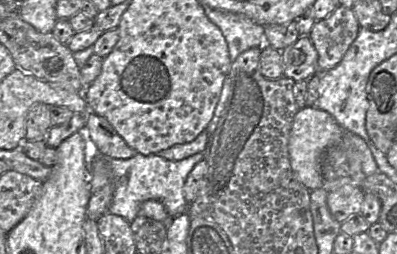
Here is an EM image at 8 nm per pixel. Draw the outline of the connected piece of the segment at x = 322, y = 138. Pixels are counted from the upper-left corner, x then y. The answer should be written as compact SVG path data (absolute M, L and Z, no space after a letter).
M305 106L298 110L292 123L288 153L291 168L297 179L309 190L323 188L322 161L325 151L340 141L350 142L360 153L362 170L366 176L378 172L377 164L365 141L358 135L344 129L326 111L316 107Z

